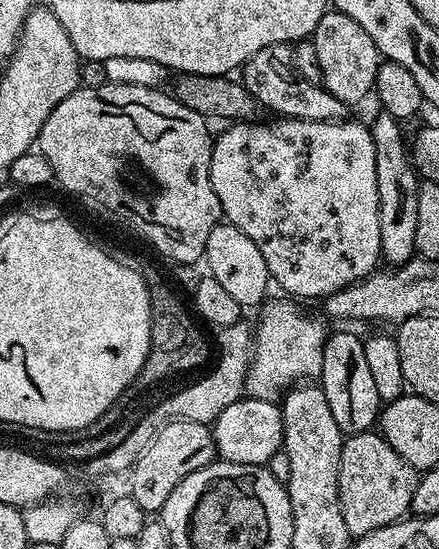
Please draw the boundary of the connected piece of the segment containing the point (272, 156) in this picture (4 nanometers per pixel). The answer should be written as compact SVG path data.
M275 118L272 124L231 122L211 145L209 174L226 223L237 226L261 250L272 281L279 283L288 297L326 298L380 267L375 143L370 127L351 119L315 122Z

